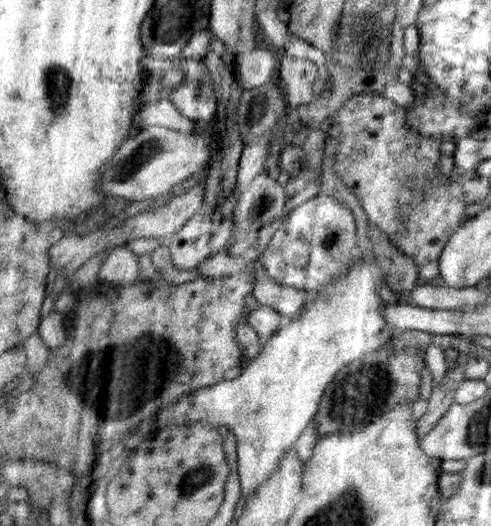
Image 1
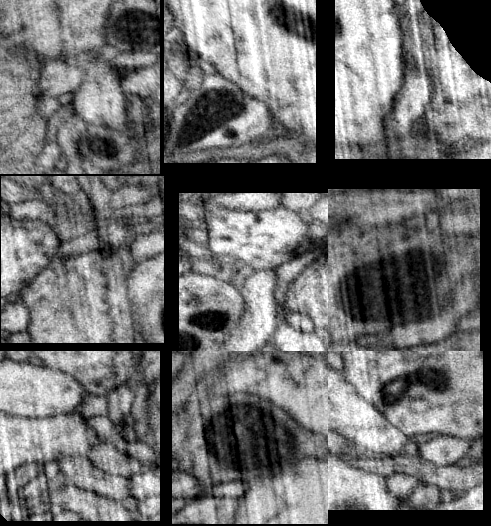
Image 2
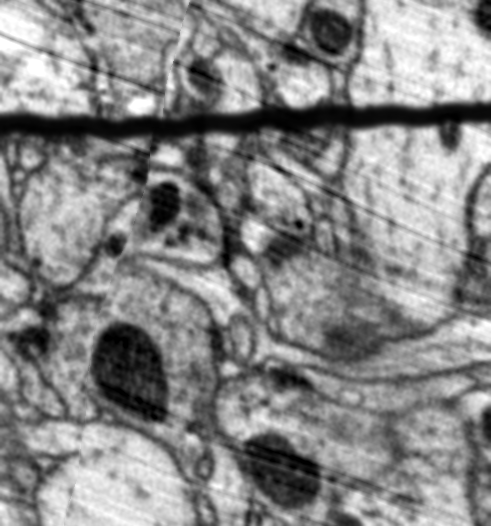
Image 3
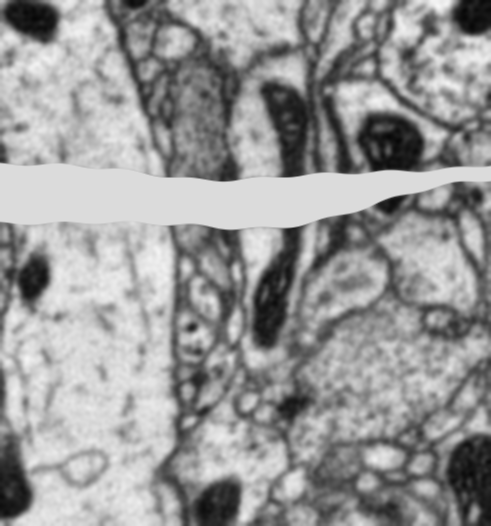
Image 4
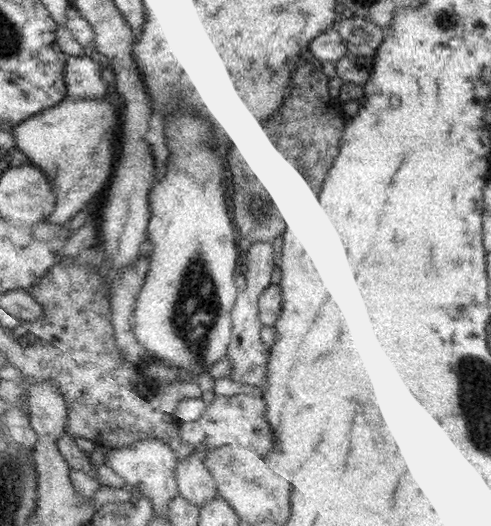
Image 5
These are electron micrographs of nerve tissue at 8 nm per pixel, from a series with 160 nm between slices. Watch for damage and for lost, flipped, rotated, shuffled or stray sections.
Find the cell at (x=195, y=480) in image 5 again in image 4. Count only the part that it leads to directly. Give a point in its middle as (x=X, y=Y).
(x=291, y=488)

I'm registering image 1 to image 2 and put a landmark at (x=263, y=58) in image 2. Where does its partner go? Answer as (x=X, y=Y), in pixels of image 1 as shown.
(x=99, y=133)

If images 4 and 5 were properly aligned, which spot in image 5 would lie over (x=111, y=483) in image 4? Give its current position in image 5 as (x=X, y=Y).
(x=347, y=456)

